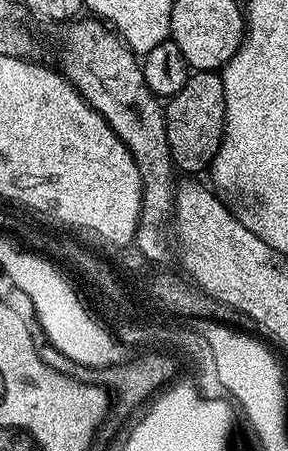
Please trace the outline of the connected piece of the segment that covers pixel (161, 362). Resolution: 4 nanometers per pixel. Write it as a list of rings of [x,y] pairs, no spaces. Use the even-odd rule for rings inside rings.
[[[35,317],[28,319],[29,331],[33,335],[34,346],[38,350],[39,357],[46,365],[51,365],[58,373],[65,373],[69,378],[82,381],[89,387],[103,388],[110,392],[114,402],[114,412],[122,420],[128,420],[139,408],[139,411],[159,392],[166,384],[169,384],[178,371],[178,363],[170,357],[157,356],[154,353],[131,357],[117,362],[114,365],[94,365],[80,361],[72,355],[68,355],[64,349],[58,347],[58,343],[48,333],[46,325]],[[157,390],[157,391],[156,391]],[[156,391],[156,392],[155,392]]]

